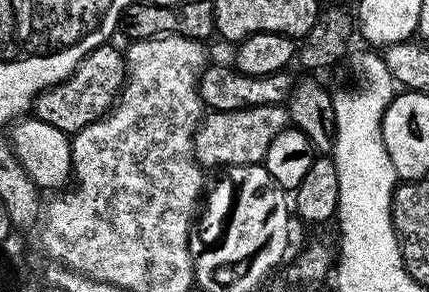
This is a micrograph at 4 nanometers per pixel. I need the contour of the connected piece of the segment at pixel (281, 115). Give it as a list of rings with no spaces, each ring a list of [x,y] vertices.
[[[281,103],[256,105],[252,109],[236,109],[235,111],[210,111],[194,132],[194,157],[199,167],[203,169],[209,169],[209,167],[231,169],[238,166],[261,164],[268,153],[268,145],[272,145],[272,141],[276,141],[276,137],[280,137],[280,133],[287,130],[289,123],[289,110]]]

